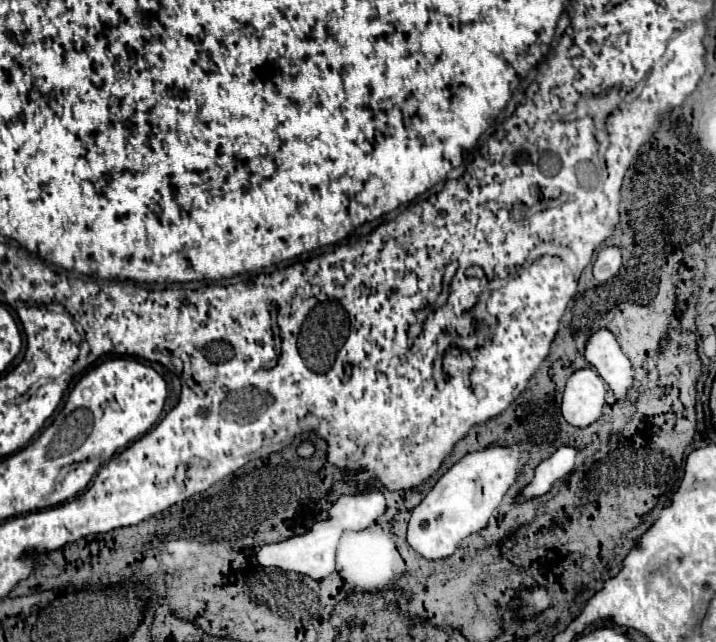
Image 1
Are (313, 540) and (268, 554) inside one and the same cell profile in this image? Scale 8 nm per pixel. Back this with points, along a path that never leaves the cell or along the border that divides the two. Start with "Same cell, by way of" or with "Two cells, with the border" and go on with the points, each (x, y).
Same cell, by way of (290, 554)

